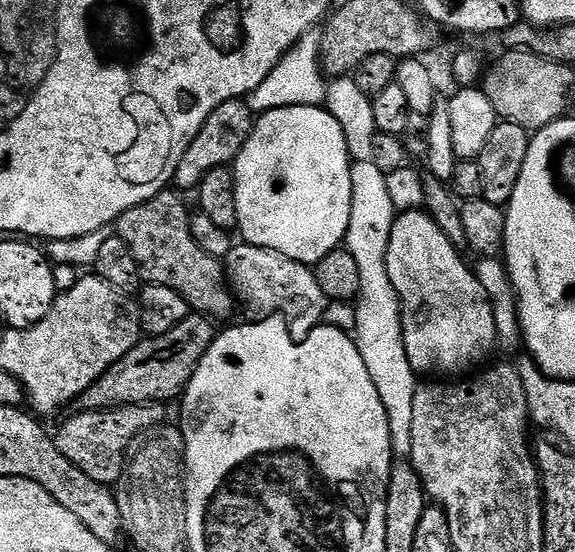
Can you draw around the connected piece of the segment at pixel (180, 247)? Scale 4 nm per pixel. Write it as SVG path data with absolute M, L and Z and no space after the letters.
M178 191L170 192L157 193L152 199L124 211L124 215L120 215L116 222L116 236L124 239L124 243L138 268L139 278L145 284L159 285L171 294L179 293L187 301L185 304L195 313L201 313L211 319L230 317L233 315L234 309L236 313L236 302L226 283L226 270L223 262L219 258L207 255L205 251L200 251L196 239L192 239L192 231L190 230L192 213L191 210L186 210L186 205L182 202L183 194Z

